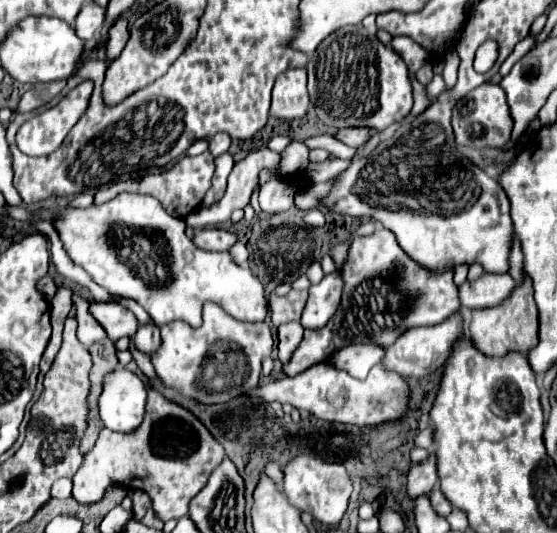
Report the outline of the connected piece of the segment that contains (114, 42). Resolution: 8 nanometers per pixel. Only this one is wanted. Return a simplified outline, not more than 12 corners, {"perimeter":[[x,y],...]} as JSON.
{"perimeter":[[128,21],[110,27],[108,57],[116,59],[128,41]]}

